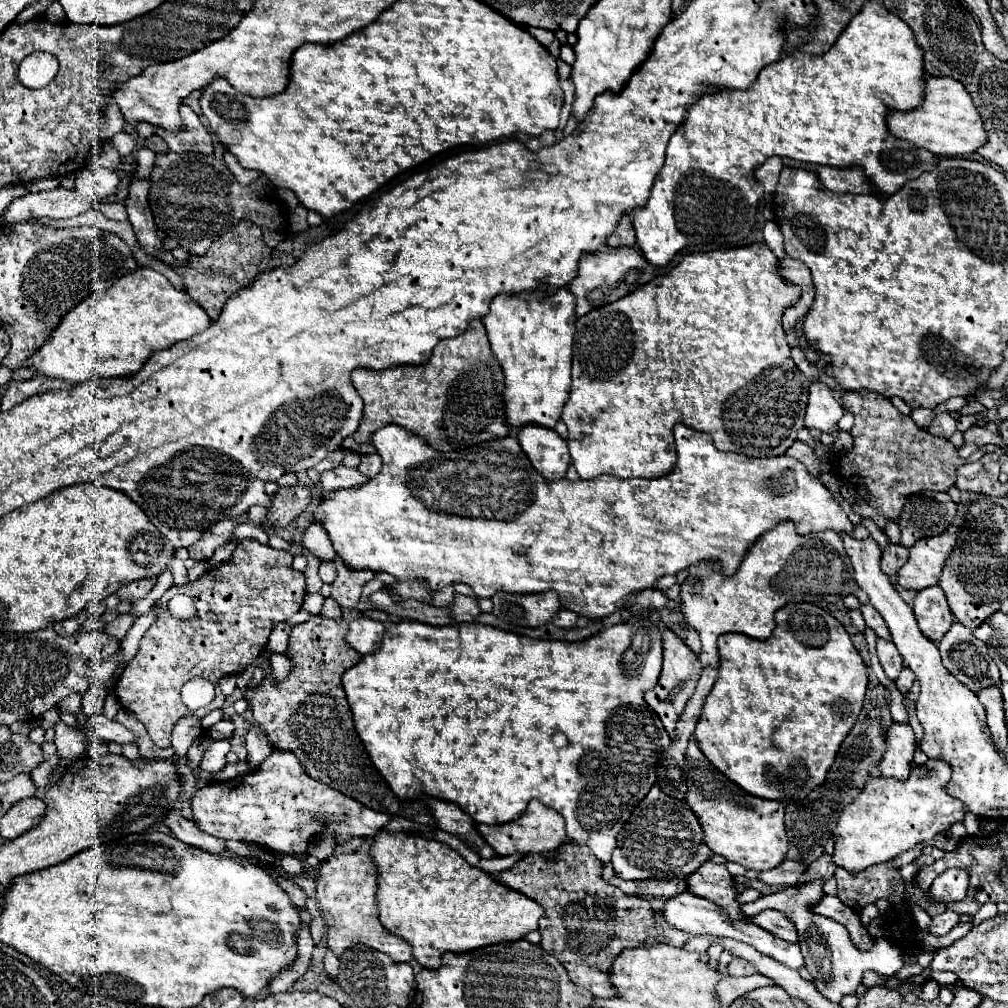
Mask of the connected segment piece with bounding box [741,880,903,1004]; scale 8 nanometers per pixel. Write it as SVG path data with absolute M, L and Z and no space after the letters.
M813 880L813 882L807 882L803 886L791 886L783 892L775 892L775 894L759 898L755 902L743 904L741 912L743 912L743 916L755 916L765 908L775 908L775 910L787 914L787 918L795 924L795 928L799 932L799 948L801 948L801 954L805 958L805 968L813 976L815 988L827 1000L839 1004L843 996L855 994L855 990L861 984L863 974L866 972L873 971L885 978L895 976L903 968L903 956L887 938L877 938L873 948L861 952L851 942L847 928L843 928L839 922L807 912L807 904L815 904L815 900L819 900L819 896L823 896L821 886L823 886L823 880Z

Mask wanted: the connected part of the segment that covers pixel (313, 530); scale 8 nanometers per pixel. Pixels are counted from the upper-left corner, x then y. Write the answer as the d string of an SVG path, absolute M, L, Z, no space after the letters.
M309 524L309 528L303 534L301 546L309 550L313 556L317 556L319 562L335 560L335 550L331 548L331 542L327 542L327 532L317 528L317 524Z

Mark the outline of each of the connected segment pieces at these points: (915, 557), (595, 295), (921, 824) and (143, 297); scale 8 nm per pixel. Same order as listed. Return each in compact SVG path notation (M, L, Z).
M939 534L927 540L915 542L909 548L909 560L899 570L897 582L903 588L923 590L927 586L935 586L939 582L945 560L951 556L957 542L957 534Z
M605 248L599 254L583 256L583 260L579 262L577 278L567 286L577 300L575 314L585 316L595 308L605 306L605 302L615 302L627 296L629 292L647 284L653 278L653 274L655 274L655 268L647 264L647 260L643 260L643 254L637 248L617 248L617 250Z
M929 760L927 766L913 768L903 782L895 778L867 780L861 794L843 808L839 822L833 828L833 862L847 872L861 872L911 850L919 842L933 840L953 822L963 820L963 804L945 792L949 776L951 770L943 760Z
M137 268L135 272L123 276L109 290L101 294L93 294L87 300L83 300L83 304L73 308L69 316L63 318L63 324L55 328L55 336L47 340L41 352L31 356L29 370L41 372L51 378L63 378L73 384L91 378L125 378L137 374L153 352L165 350L179 340L187 340L193 334L207 330L209 326L211 326L211 318L203 312L203 308L199 308L185 292L175 290L163 274L155 272L153 268Z

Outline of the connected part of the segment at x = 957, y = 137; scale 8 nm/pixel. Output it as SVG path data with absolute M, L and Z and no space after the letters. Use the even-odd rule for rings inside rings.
M951 76L927 78L923 106L911 112L891 112L887 124L893 136L909 140L919 148L927 148L933 154L947 158L973 154L987 142L987 132L981 114L977 112L965 86Z

